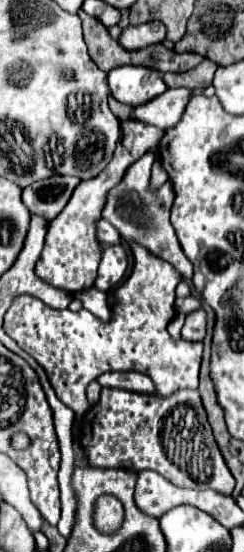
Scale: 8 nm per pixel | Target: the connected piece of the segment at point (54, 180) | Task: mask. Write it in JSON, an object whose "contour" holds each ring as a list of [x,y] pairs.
{"contour":[[[54,175],[34,185],[28,185],[22,191],[22,201],[30,209],[30,213],[40,215],[46,221],[52,221],[58,215],[58,211],[62,211],[62,207],[68,203],[78,183],[80,183],[78,177]]]}

